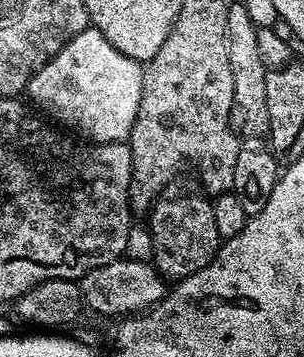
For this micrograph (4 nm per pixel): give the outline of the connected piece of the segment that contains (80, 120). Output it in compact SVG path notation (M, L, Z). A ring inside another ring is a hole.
M88 26L86 31L77 33L61 50L53 56L26 85L26 94L31 94L32 104L40 103L47 111L52 111L64 128L72 127L91 139L105 145L118 144L131 134L135 118L141 105L143 93L143 73L145 67L140 60L133 59L122 51L98 27Z

